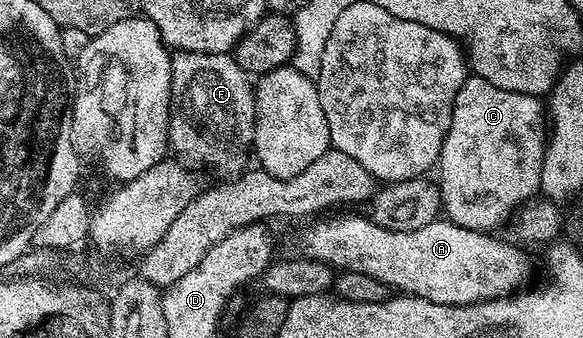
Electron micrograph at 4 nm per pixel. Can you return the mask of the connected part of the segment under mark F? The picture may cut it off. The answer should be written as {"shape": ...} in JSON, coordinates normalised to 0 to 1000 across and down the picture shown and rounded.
{"shape":[[[300,151],[293,166],[293,355],[286,361],[286,417],[292,444],[300,447],[298,467],[305,479],[319,488],[328,500],[343,500],[350,494],[355,506],[364,506],[374,527],[383,536],[396,536],[417,515],[425,491],[424,459],[432,456],[434,426],[437,420],[437,275],[434,266],[432,237],[422,210],[413,204],[413,192],[407,192],[401,160],[377,157],[372,163],[350,163],[345,151]]]}

